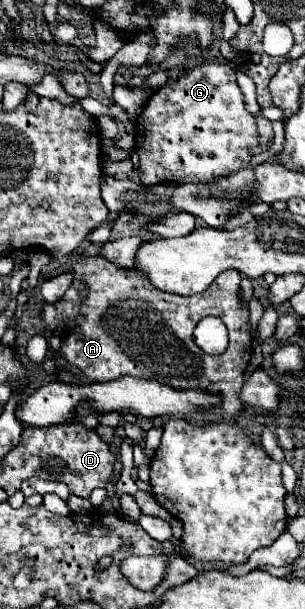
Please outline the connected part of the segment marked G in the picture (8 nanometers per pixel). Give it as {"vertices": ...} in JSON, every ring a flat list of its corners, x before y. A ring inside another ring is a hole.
{"vertices":[[205,63,197,65,193,71,183,73,175,83,163,85,145,105,139,115,135,133,135,151,141,159,141,183,203,183,215,181,215,177,227,177,251,161,249,147,259,143,257,123,245,111,241,89,235,81,235,69,231,65]]}

